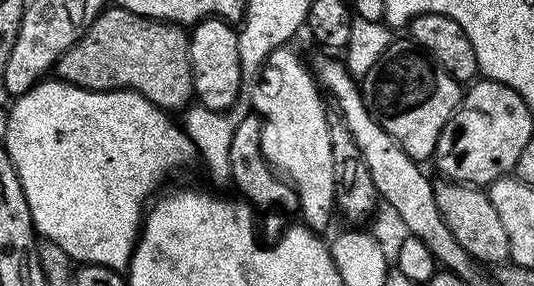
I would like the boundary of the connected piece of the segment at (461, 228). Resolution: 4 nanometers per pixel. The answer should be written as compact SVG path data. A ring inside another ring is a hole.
M444 180L434 188L439 198L445 227L452 232L453 238L468 252L472 260L483 267L504 264L511 256L509 235L493 207L490 196L482 188L457 181Z

